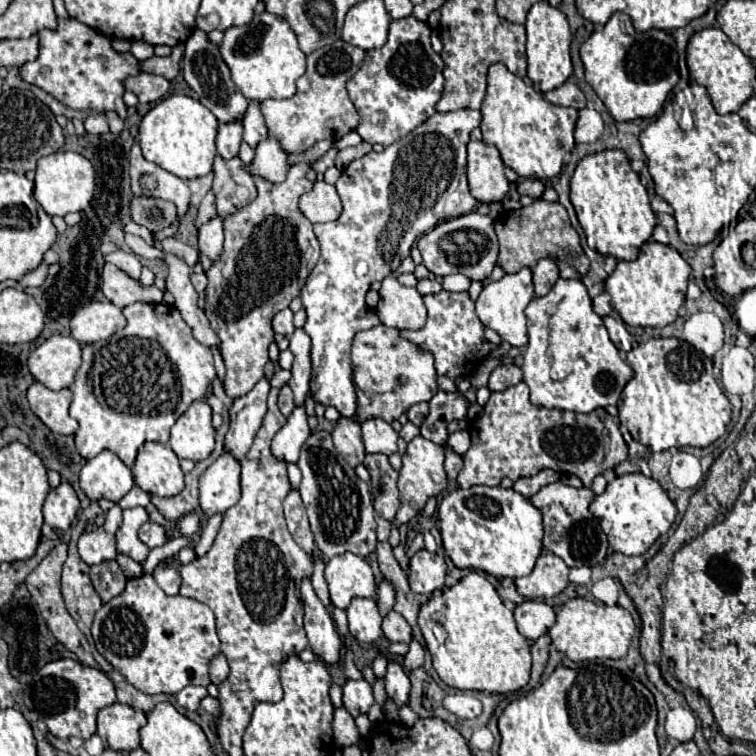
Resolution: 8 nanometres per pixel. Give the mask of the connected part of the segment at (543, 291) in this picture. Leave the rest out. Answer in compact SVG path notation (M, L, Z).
M541 259L533 267L533 287L535 287L535 297L543 297L551 291L555 281L559 279L559 269L555 261L551 259Z

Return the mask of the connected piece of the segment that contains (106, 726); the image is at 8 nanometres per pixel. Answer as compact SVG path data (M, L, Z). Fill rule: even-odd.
M123 703L103 707L97 715L97 733L115 751L133 751L139 747L139 729L147 723L145 713Z

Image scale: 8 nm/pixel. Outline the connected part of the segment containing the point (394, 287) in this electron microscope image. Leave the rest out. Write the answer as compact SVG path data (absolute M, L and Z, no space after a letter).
M393 275L385 277L379 289L379 303L375 307L383 325L393 329L417 331L427 321L423 295L415 287L401 285Z

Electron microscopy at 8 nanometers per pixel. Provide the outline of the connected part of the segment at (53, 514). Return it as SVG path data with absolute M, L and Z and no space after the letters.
M61 483L57 489L51 489L45 505L43 505L43 519L53 529L69 529L75 521L79 511L79 499L75 489L69 483Z

